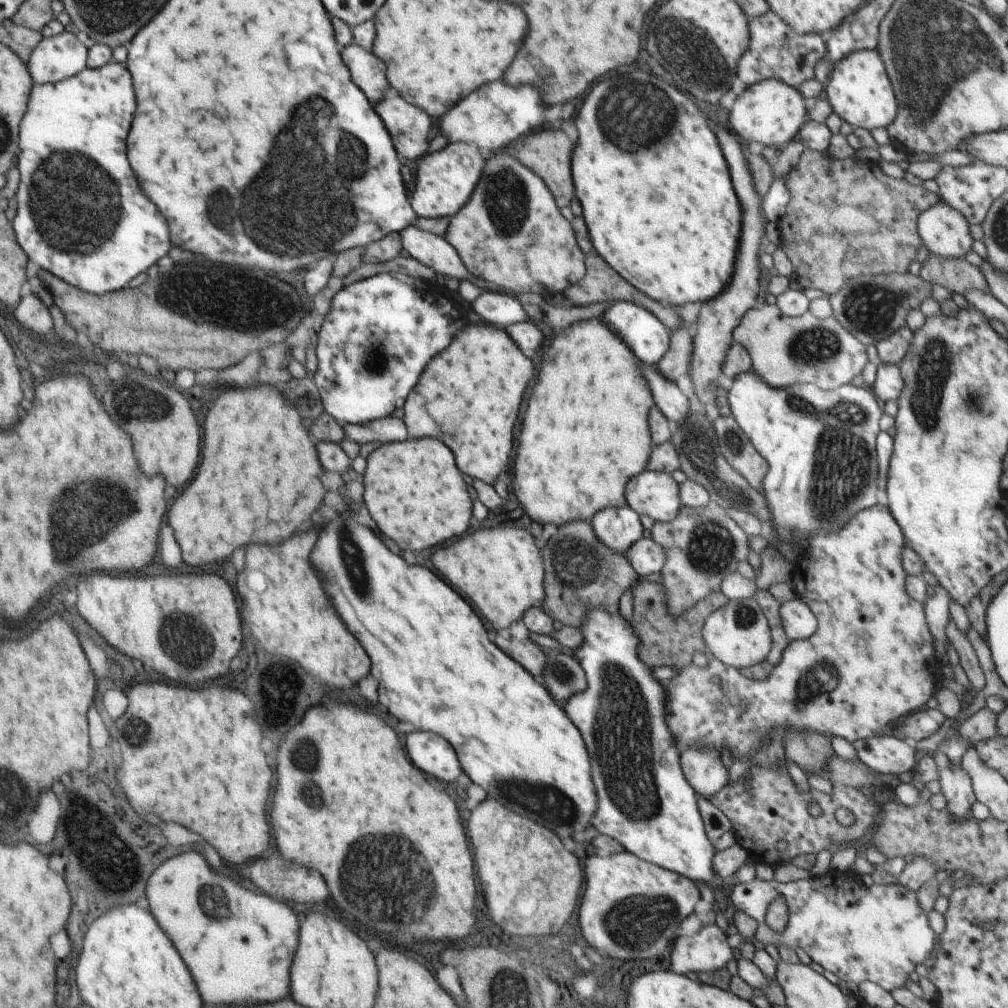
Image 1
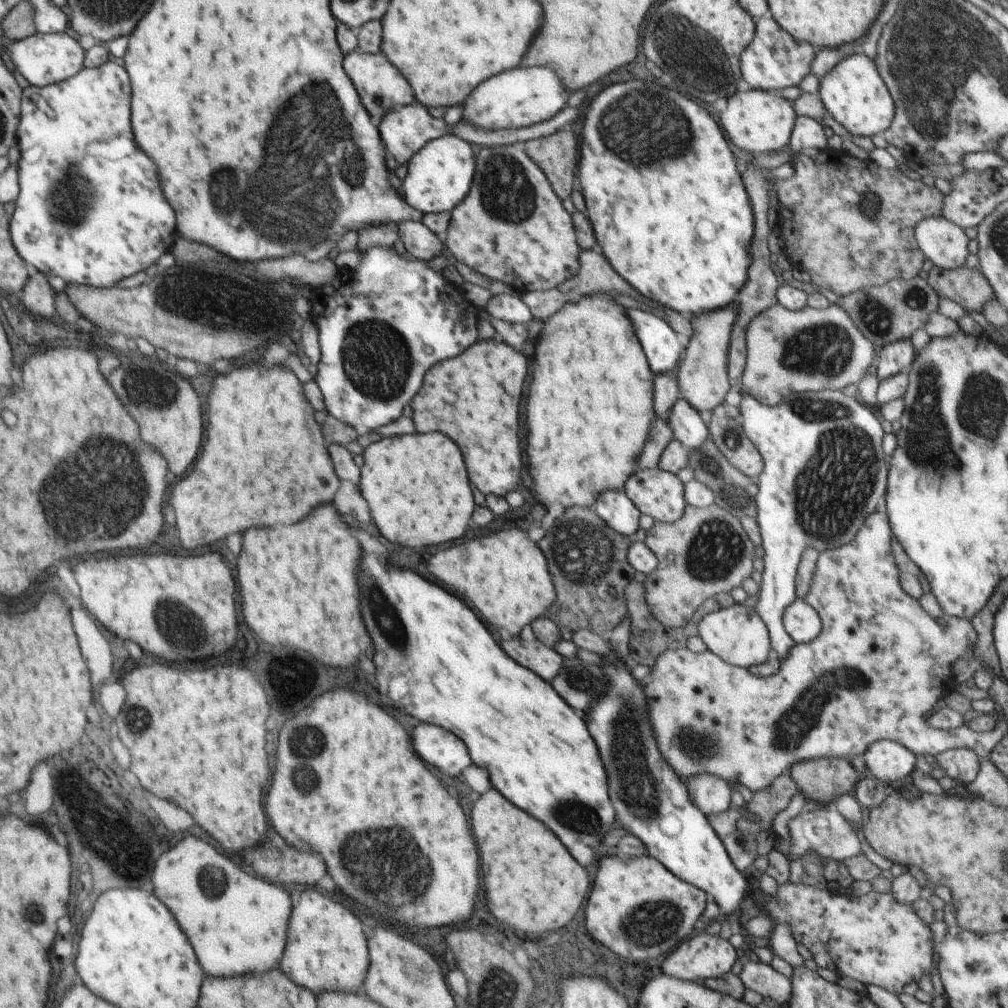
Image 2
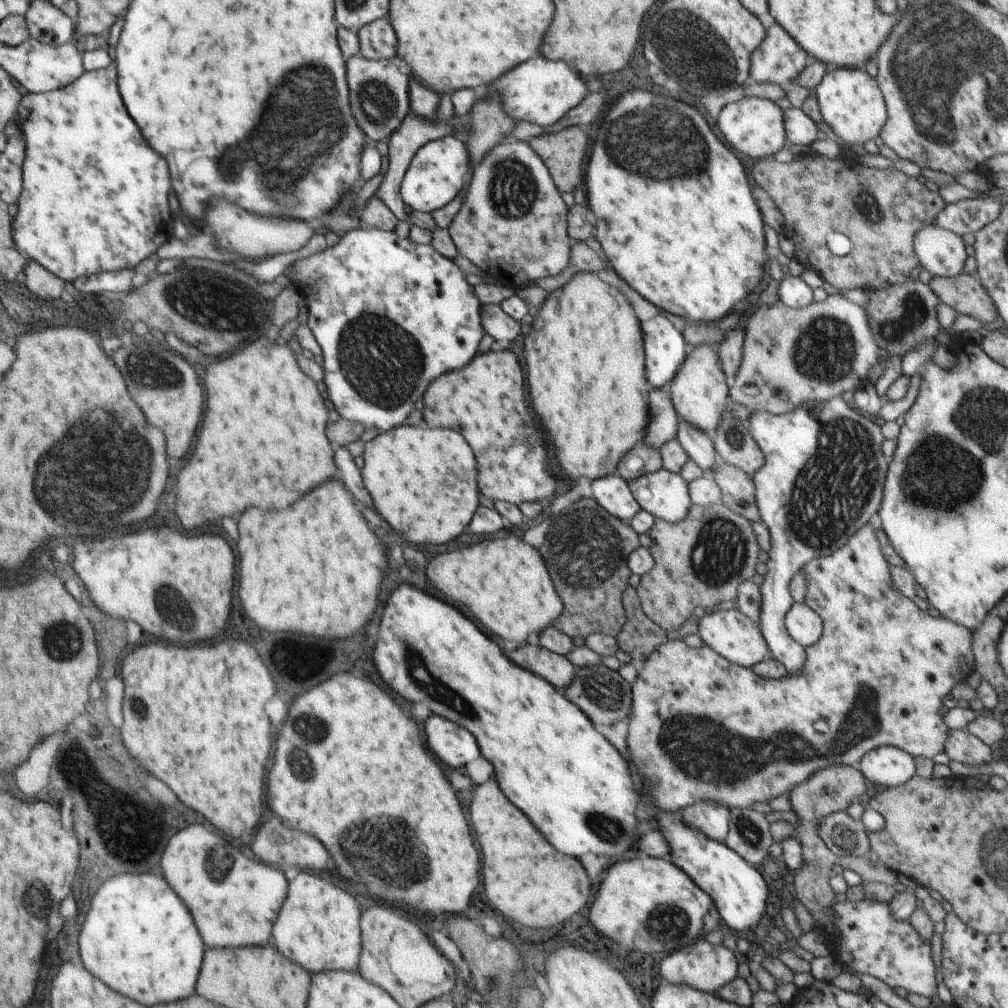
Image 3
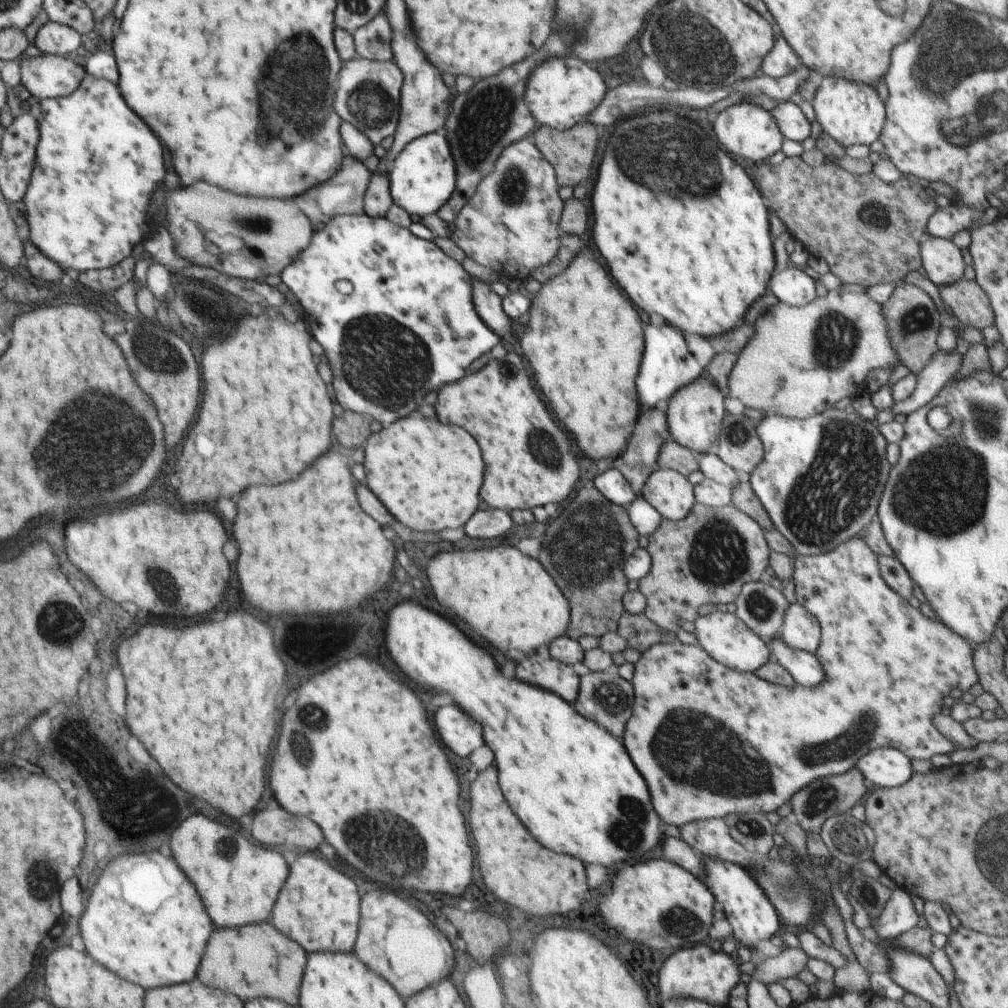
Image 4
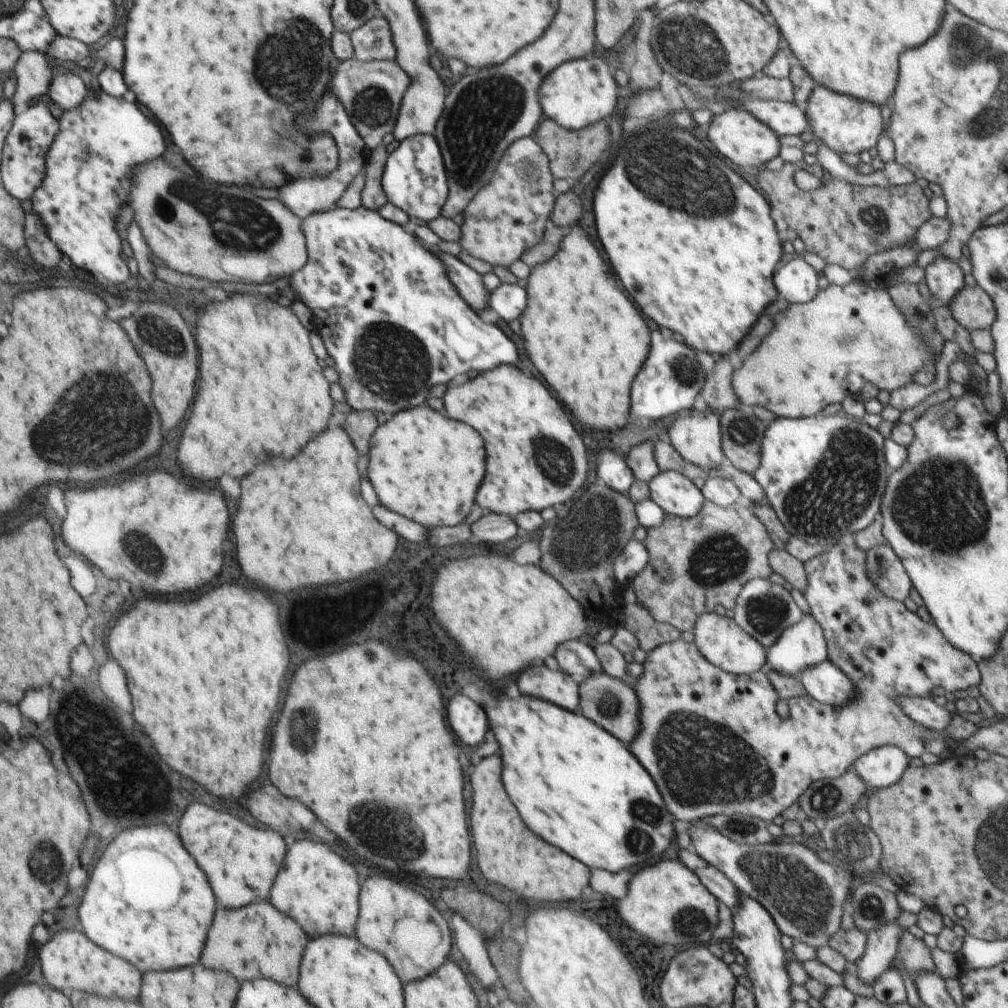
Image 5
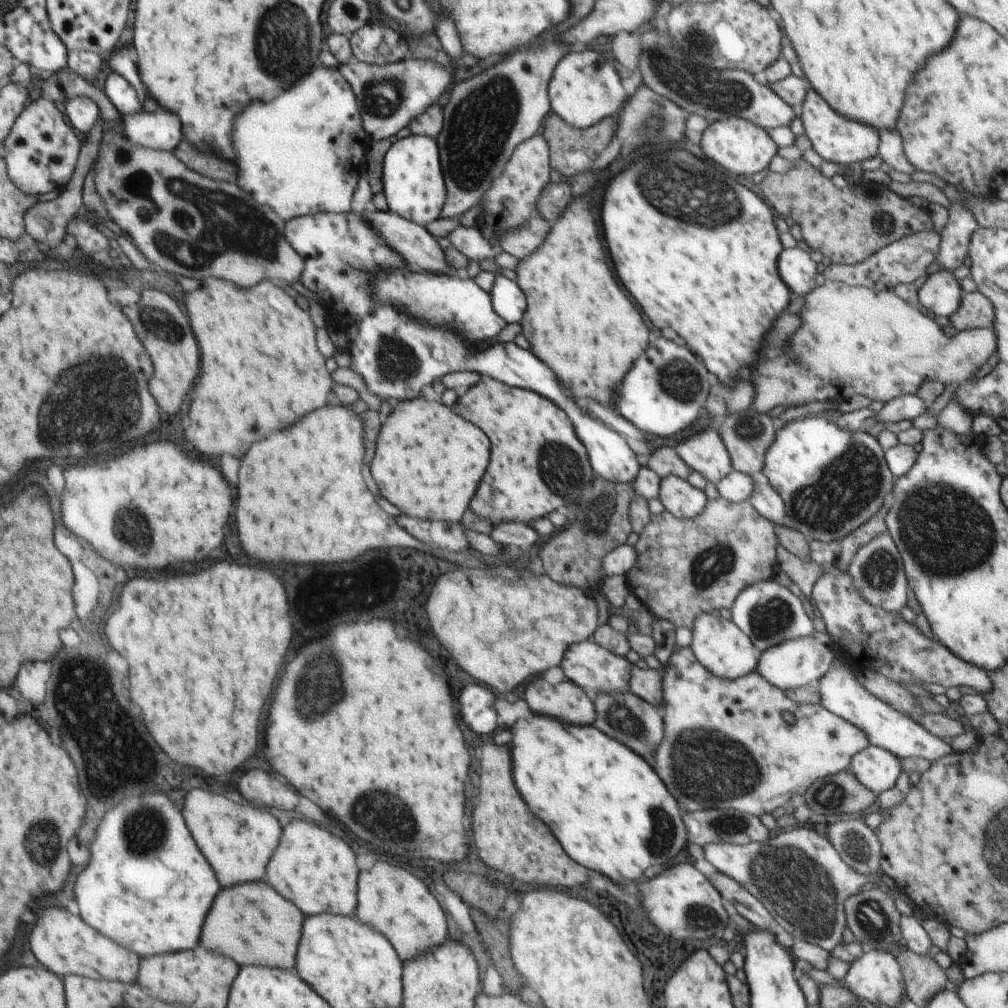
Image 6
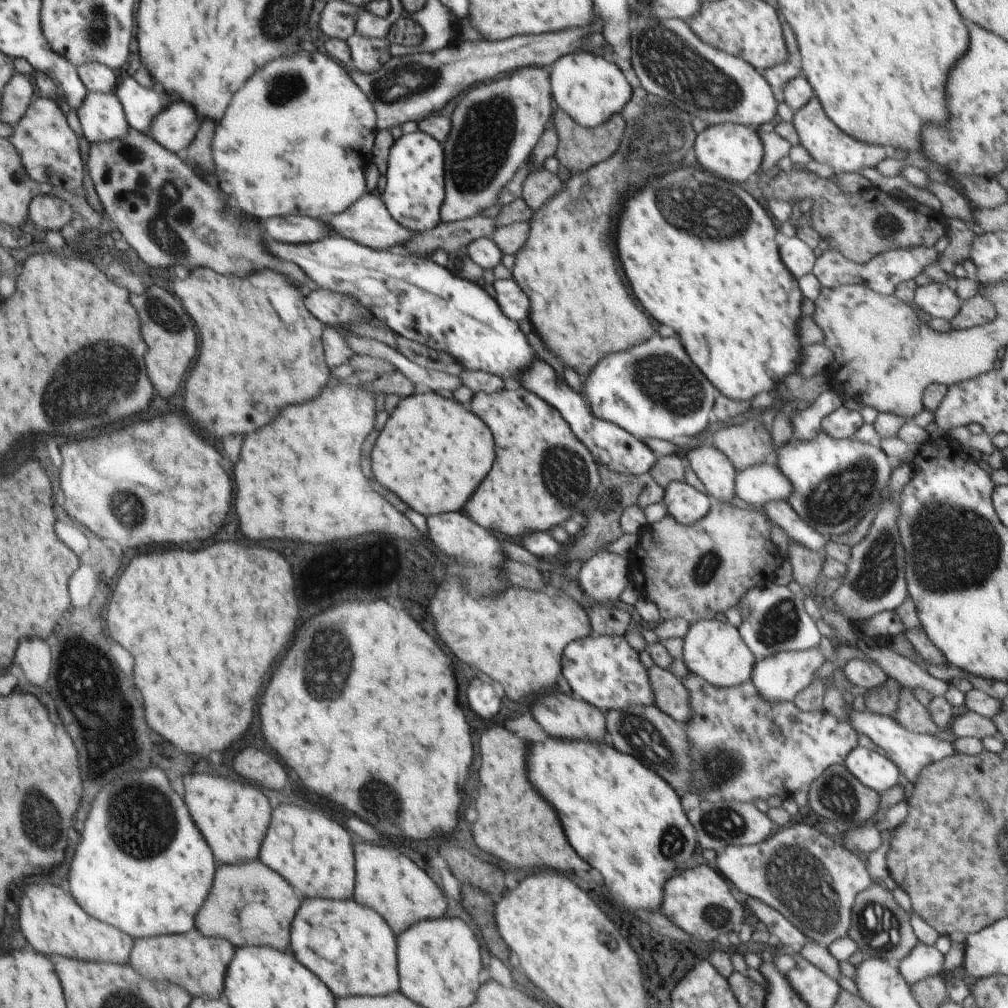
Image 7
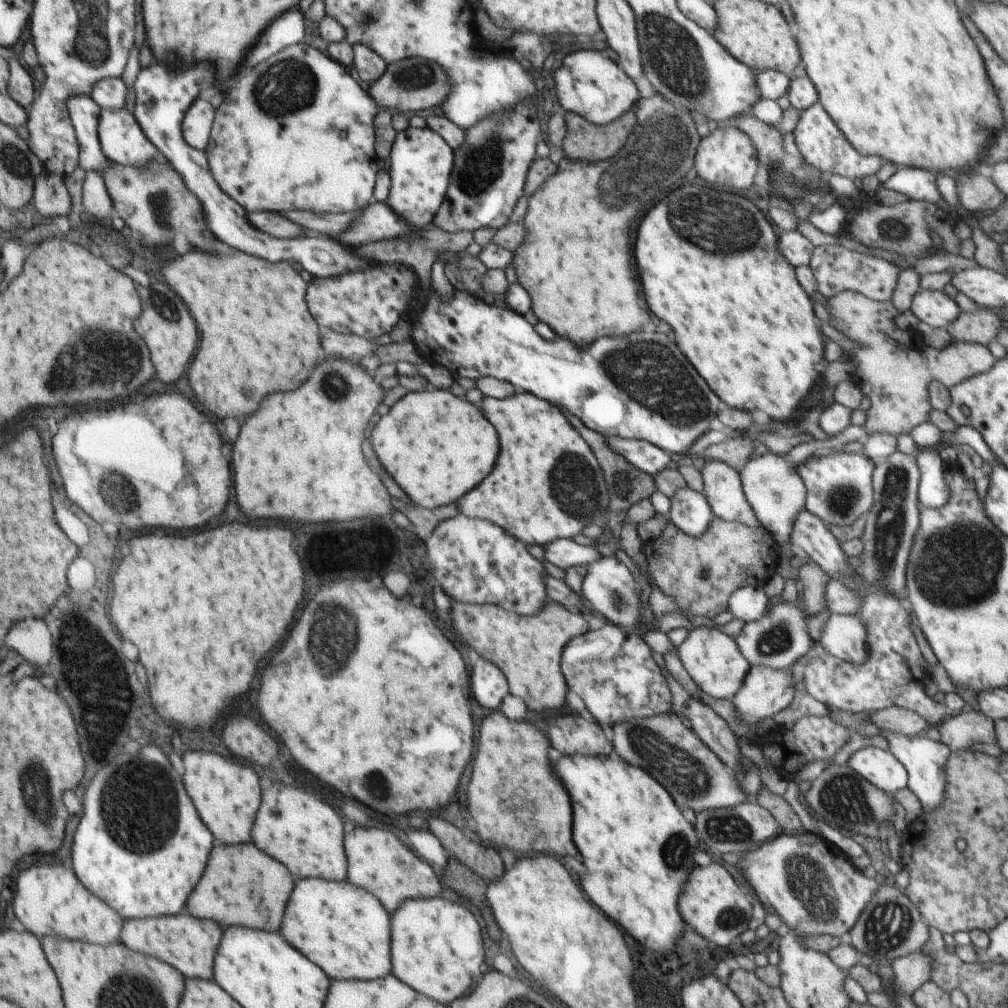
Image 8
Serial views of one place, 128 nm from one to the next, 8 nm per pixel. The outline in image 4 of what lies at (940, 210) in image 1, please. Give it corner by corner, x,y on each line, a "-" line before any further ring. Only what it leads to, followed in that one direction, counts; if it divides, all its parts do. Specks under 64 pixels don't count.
926,234
920,245
920,257
928,279
938,288
960,282
964,276
961,250
951,239
932,238

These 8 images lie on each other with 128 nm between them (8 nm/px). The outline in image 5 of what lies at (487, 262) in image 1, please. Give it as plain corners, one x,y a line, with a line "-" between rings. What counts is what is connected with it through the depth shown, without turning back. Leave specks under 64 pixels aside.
535,136
511,144
500,159
492,178
463,208
459,244
467,254
494,266
510,266
522,254
540,244
550,222
558,192
554,189
549,159

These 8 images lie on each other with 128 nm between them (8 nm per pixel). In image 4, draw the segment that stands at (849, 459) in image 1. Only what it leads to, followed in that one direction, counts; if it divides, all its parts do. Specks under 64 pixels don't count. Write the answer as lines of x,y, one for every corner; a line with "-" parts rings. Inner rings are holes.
828,406
824,412
806,419
774,414
764,416
756,426
756,433
762,442
764,455
747,477
748,482
770,514
775,529
798,554
825,554
867,531
891,470
886,457
887,443
875,422
860,417
851,409
838,410
-
781,637
774,638
771,643
777,662
788,670
795,683
814,688
820,682
827,682
828,674
815,655
802,650
790,650
790,646
786,646

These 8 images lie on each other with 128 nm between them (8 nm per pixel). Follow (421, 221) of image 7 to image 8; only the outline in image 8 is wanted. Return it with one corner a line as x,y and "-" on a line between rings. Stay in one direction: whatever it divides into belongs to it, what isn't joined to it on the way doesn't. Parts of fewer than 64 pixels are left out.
408,127
398,132
390,155
390,194
388,206
414,226
425,228
434,220
450,185
450,174
454,170
454,150
430,130
430,128

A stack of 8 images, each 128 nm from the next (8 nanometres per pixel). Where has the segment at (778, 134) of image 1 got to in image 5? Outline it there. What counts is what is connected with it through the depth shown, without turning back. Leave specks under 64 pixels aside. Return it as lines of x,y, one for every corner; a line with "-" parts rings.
730,109
714,116
708,128
708,139
720,156
728,158
740,168
752,168
755,172
781,152
778,135
744,109

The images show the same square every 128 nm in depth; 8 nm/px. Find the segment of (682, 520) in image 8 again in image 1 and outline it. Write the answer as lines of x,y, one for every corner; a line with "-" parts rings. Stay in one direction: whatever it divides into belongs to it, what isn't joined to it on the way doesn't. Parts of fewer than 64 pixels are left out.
642,471
628,481
625,497
634,512
655,521
674,520
682,507
679,484
671,473

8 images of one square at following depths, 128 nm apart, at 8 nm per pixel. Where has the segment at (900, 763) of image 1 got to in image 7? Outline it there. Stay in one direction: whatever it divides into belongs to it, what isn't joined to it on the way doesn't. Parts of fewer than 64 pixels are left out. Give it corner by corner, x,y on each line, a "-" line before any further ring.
858,746
846,756
844,766
859,782
880,795
899,782
900,770
897,765
878,749

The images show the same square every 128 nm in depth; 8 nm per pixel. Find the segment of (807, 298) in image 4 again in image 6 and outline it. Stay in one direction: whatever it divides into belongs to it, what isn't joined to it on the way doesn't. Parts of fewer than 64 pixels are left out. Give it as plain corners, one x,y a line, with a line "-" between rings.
801,247
782,250
778,260
778,274
786,282
792,293
808,295
817,288
816,275
821,265
810,258
809,252

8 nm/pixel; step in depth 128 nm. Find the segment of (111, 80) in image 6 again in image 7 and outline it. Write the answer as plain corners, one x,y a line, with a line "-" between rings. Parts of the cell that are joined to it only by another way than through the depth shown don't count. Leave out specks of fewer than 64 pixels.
131,76
121,80
114,93
124,108
128,124
138,133
148,134
150,122
153,125
154,121
163,114
160,110
166,106
164,102
166,94
162,90
158,88
146,90

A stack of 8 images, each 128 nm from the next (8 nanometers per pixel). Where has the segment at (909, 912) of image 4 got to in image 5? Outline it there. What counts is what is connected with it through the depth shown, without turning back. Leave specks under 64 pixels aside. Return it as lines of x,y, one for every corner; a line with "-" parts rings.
896,923
882,924
866,935
863,956
857,960
856,972
865,982
874,985
880,974
886,972
897,954
900,937
906,930

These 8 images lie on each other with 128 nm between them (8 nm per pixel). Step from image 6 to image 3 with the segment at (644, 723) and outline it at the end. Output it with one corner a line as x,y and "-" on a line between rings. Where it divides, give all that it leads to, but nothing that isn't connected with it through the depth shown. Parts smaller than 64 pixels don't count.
604,665
578,667
574,682
570,688
563,690
564,696
574,702
586,716
590,714
590,720
596,724
610,724
623,721
632,712
633,693
631,685
622,678
618,671
610,670

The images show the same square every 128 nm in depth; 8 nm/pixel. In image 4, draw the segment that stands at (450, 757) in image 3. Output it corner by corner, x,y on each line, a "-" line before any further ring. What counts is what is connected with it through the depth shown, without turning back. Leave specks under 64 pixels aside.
444,706
434,714
436,730
442,742
452,750
456,756
468,756
472,750
484,744
482,728
472,718
462,714
456,706

